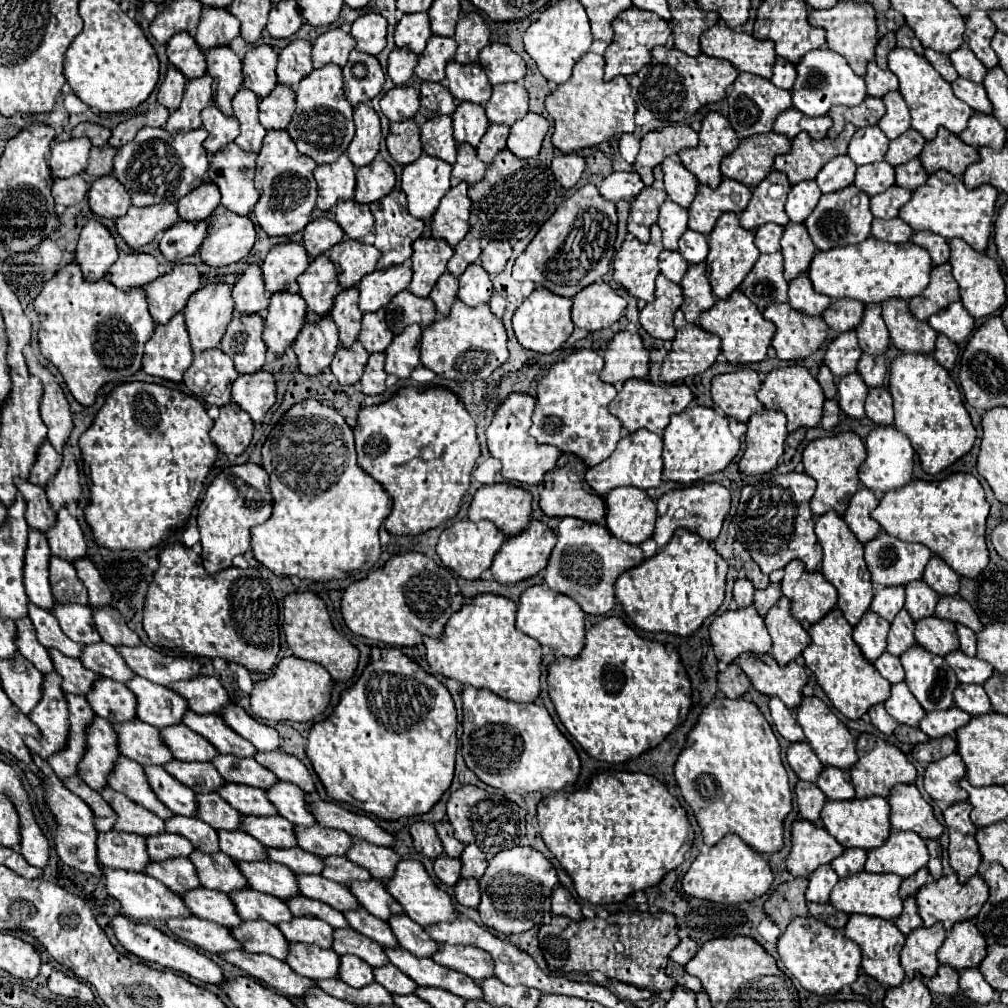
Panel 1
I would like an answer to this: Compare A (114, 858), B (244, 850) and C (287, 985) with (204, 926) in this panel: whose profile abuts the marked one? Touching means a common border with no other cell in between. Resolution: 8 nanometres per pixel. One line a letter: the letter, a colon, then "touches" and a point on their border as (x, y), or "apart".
A: apart
B: apart
C: touches (231, 951)

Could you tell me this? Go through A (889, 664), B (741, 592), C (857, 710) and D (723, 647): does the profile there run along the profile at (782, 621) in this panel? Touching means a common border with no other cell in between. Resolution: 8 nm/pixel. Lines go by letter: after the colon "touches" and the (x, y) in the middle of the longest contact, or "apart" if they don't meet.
A: apart
B: apart
C: touches (809, 642)
D: touches (769, 635)

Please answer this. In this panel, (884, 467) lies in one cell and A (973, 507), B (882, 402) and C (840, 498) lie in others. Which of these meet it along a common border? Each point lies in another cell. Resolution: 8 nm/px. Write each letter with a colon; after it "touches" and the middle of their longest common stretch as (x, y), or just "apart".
A: touches (897, 489)
B: touches (884, 425)
C: touches (861, 464)

